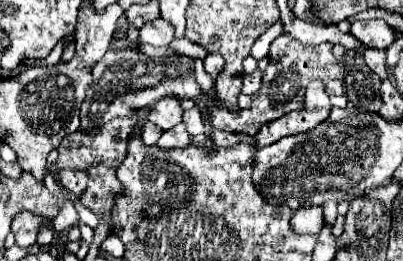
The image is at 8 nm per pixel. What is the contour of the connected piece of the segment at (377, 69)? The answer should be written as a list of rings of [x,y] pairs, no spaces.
[[[365,48],[363,52],[363,58],[365,58],[365,64],[381,78],[387,78],[387,66],[385,66],[385,50],[371,50],[371,48]]]

